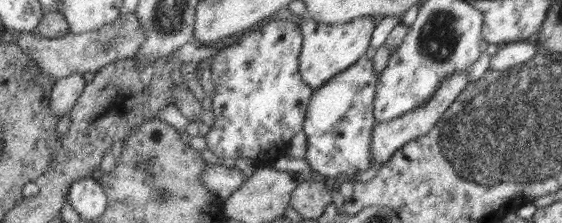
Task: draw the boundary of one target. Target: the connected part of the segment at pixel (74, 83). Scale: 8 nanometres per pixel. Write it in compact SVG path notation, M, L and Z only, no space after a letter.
M82 73L61 77L53 83L48 104L54 116L61 119L69 113L83 92L85 83Z

